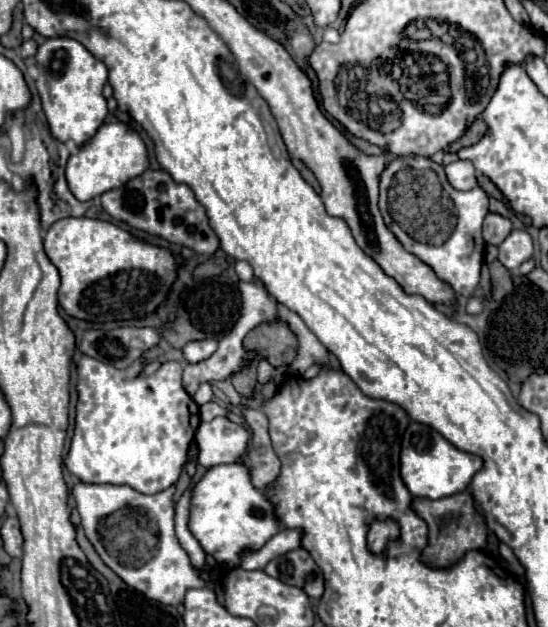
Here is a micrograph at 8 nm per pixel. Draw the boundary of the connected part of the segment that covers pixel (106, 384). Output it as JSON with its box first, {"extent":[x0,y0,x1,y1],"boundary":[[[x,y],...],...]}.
{"extent":[65,356,199,494],"boundary":[[[83,356],[77,362],[75,434],[71,438],[65,466],[83,482],[127,484],[141,494],[157,494],[173,486],[183,472],[189,444],[193,442],[199,426],[199,406],[181,384],[183,364],[163,362],[163,366],[151,376],[140,376],[142,370],[143,364],[140,360],[136,360],[125,370],[113,368],[89,356]]]}

